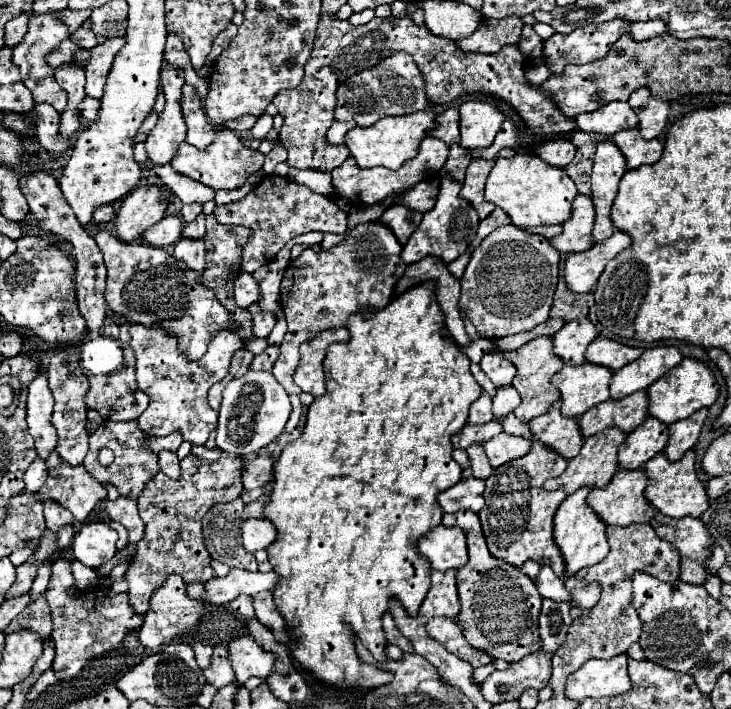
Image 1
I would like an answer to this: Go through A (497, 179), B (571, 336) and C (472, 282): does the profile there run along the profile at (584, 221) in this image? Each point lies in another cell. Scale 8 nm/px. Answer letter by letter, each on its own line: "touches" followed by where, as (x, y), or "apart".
A: touches (571, 209)
B: apart
C: touches (553, 246)

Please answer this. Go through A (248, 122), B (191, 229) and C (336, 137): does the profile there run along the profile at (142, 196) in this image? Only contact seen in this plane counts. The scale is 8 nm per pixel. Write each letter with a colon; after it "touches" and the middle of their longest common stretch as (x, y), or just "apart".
A: apart
B: apart
C: apart

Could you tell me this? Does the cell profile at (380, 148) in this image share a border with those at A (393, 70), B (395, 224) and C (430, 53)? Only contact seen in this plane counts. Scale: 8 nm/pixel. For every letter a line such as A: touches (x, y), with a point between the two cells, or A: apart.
A: touches (392, 115)
B: apart
C: touches (347, 148)

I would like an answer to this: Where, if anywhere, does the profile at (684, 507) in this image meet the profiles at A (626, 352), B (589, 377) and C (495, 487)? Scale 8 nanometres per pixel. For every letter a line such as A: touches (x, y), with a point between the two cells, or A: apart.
A: apart
B: apart
C: apart

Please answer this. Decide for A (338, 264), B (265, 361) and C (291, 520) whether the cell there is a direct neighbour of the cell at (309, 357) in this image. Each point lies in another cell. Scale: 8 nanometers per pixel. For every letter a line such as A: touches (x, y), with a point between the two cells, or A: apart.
A: touches (298, 353)
B: apart
C: touches (324, 358)

